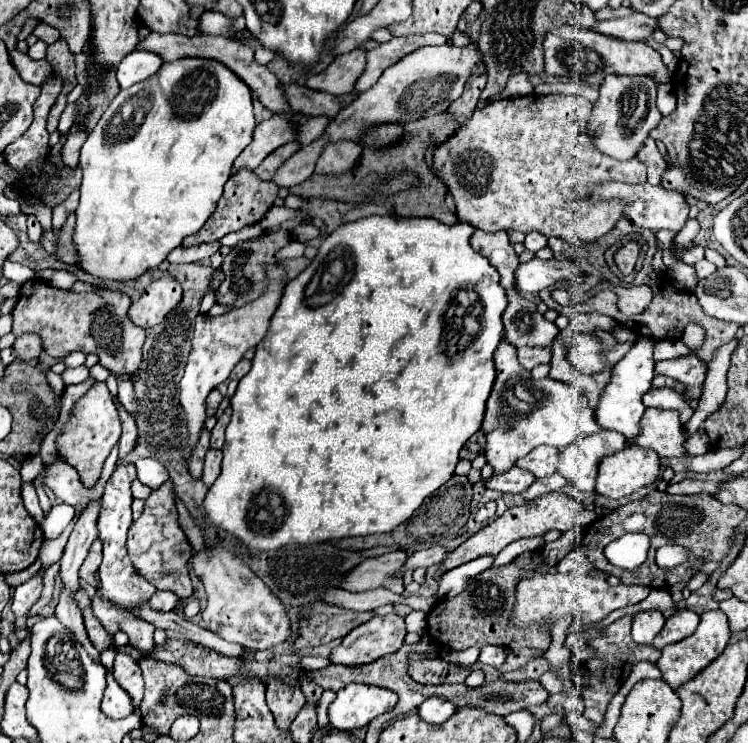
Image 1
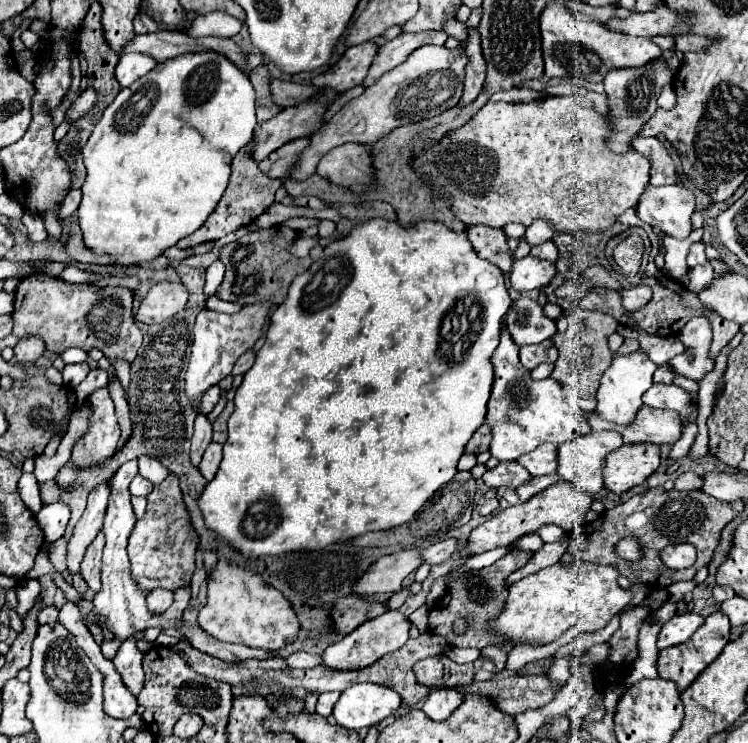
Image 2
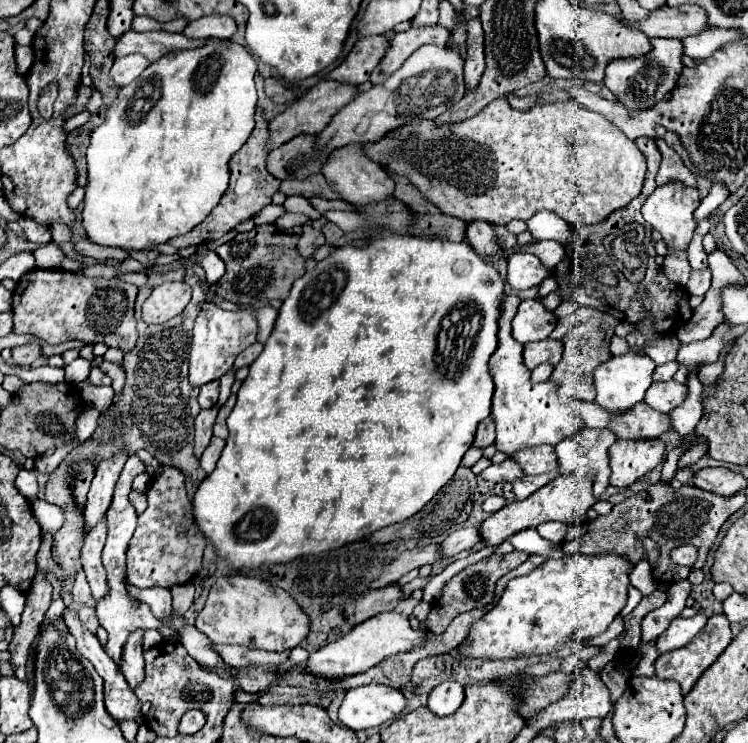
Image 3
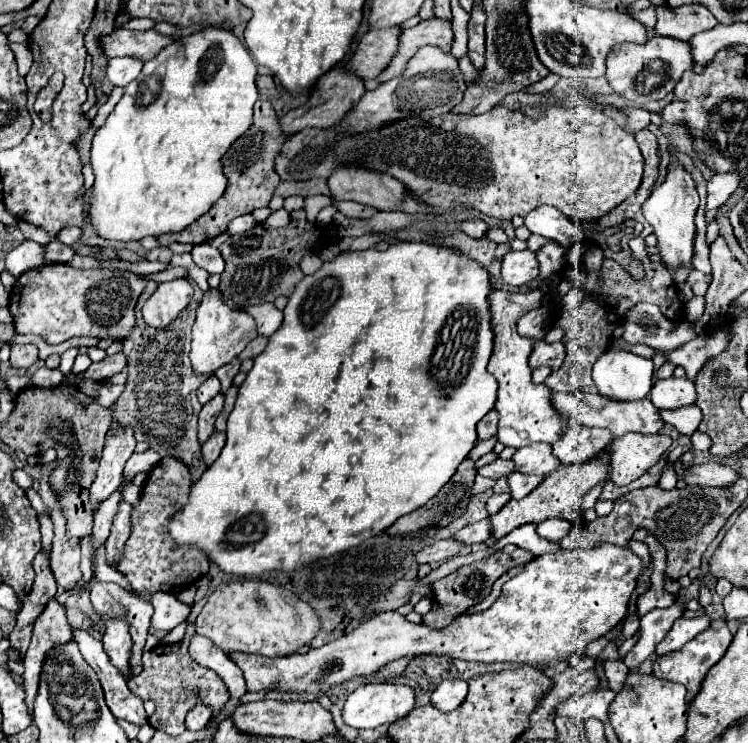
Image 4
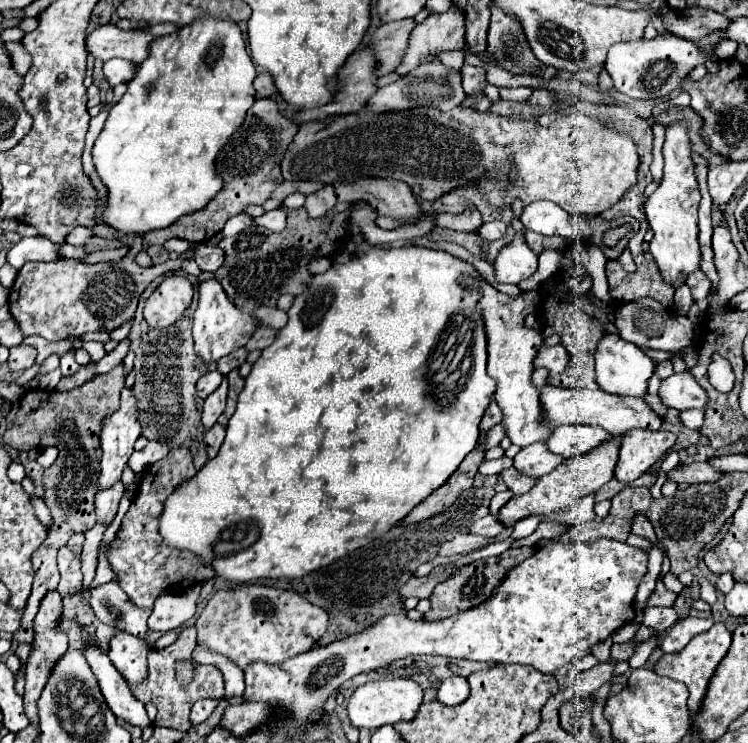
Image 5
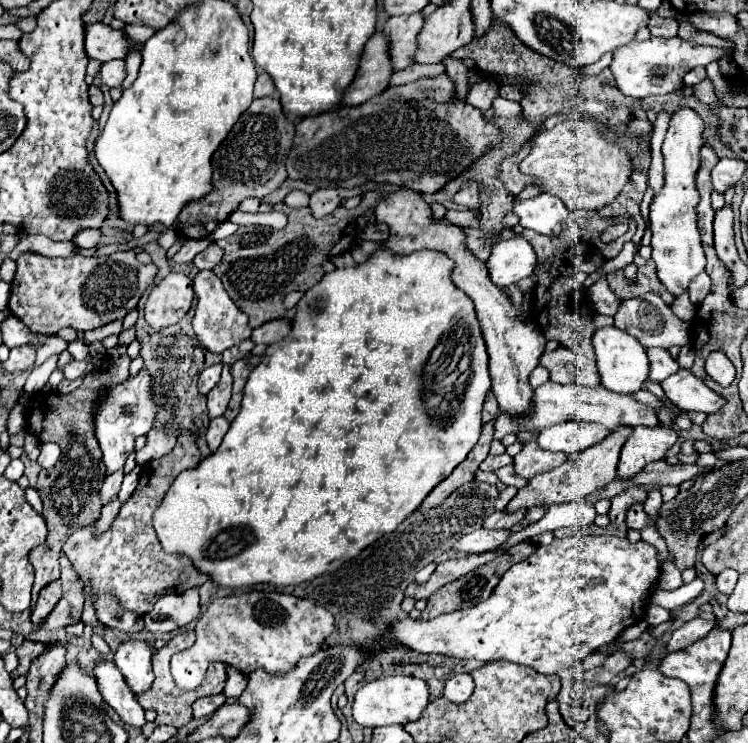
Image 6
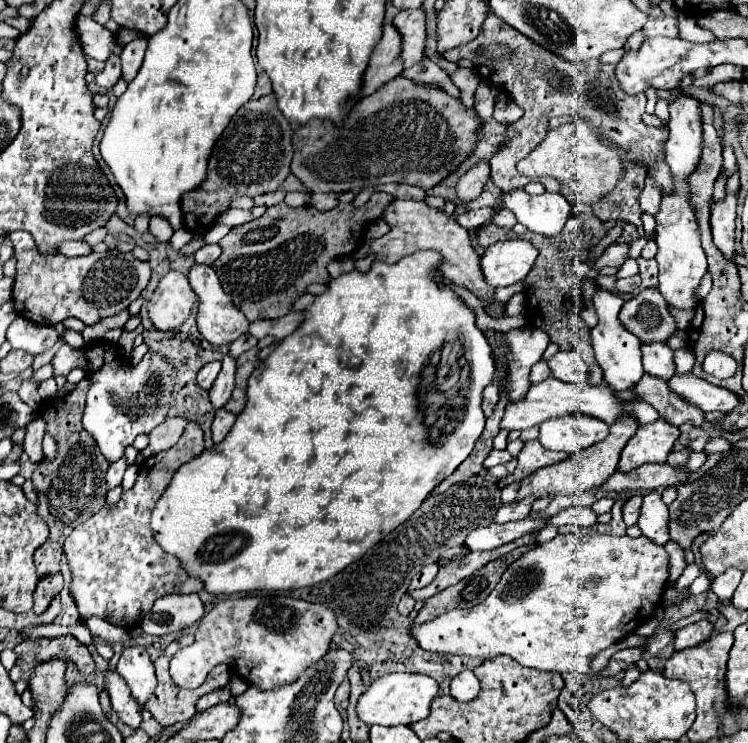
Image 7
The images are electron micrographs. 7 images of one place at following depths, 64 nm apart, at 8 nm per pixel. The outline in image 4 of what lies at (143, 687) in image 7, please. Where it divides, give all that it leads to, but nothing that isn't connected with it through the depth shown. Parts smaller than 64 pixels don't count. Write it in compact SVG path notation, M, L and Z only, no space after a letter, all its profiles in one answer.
M106 618L106 634L102 638L104 642L104 652L112 660L112 664L128 676L128 666L130 666L130 632L128 632L128 622L124 618Z

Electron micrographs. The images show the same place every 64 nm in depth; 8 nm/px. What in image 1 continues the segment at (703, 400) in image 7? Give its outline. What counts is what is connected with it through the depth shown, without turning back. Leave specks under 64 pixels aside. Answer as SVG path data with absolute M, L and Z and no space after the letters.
M652 388L652 390L648 390L644 394L642 402L644 402L646 408L674 408L674 410L680 410L684 414L684 424L694 414L694 410L690 408L690 404L684 402L682 394L678 394L674 390L668 390L668 388Z

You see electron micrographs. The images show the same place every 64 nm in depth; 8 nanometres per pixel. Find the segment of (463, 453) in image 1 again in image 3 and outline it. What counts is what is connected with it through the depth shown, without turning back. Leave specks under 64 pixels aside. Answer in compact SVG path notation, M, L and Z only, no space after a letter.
M486 418L484 422L480 422L472 446L474 446L474 448L486 448L486 446L490 446L492 442L494 442L494 426L492 426L492 418Z

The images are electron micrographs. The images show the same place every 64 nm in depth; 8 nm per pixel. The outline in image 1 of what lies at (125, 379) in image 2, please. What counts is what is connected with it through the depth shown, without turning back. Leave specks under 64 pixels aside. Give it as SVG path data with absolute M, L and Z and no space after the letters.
M128 378L118 382L118 400L120 400L120 404L128 410L128 414L130 414L132 418L136 418L136 412L138 412L138 402L136 402L136 394L134 394L132 382L130 382Z

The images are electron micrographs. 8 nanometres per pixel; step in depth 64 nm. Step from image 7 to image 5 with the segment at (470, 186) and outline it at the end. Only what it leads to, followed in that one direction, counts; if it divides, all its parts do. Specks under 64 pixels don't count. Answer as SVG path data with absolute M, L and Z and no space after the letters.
M468 208L462 216L452 216L452 214L436 216L434 224L440 228L456 230L456 232L478 232L478 228L482 226L482 218L474 208Z

